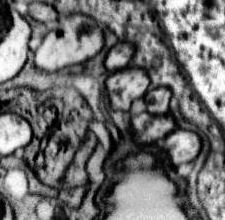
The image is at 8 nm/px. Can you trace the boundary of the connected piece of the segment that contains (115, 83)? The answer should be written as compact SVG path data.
M125 67L107 77L107 95L113 109L129 111L133 99L145 95L149 89L149 75L141 67Z

